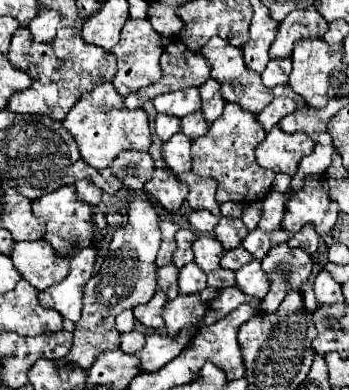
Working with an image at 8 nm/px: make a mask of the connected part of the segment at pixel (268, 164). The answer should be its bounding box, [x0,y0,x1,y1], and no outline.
[255,126,315,176]

